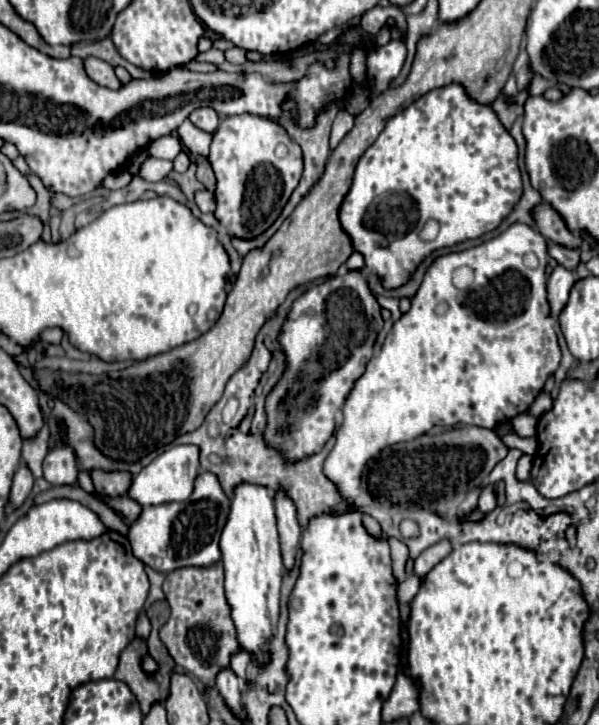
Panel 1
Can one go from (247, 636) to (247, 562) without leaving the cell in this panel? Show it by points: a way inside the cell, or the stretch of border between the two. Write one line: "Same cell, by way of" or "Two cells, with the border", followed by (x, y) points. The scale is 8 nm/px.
Same cell, by way of (248, 598)

